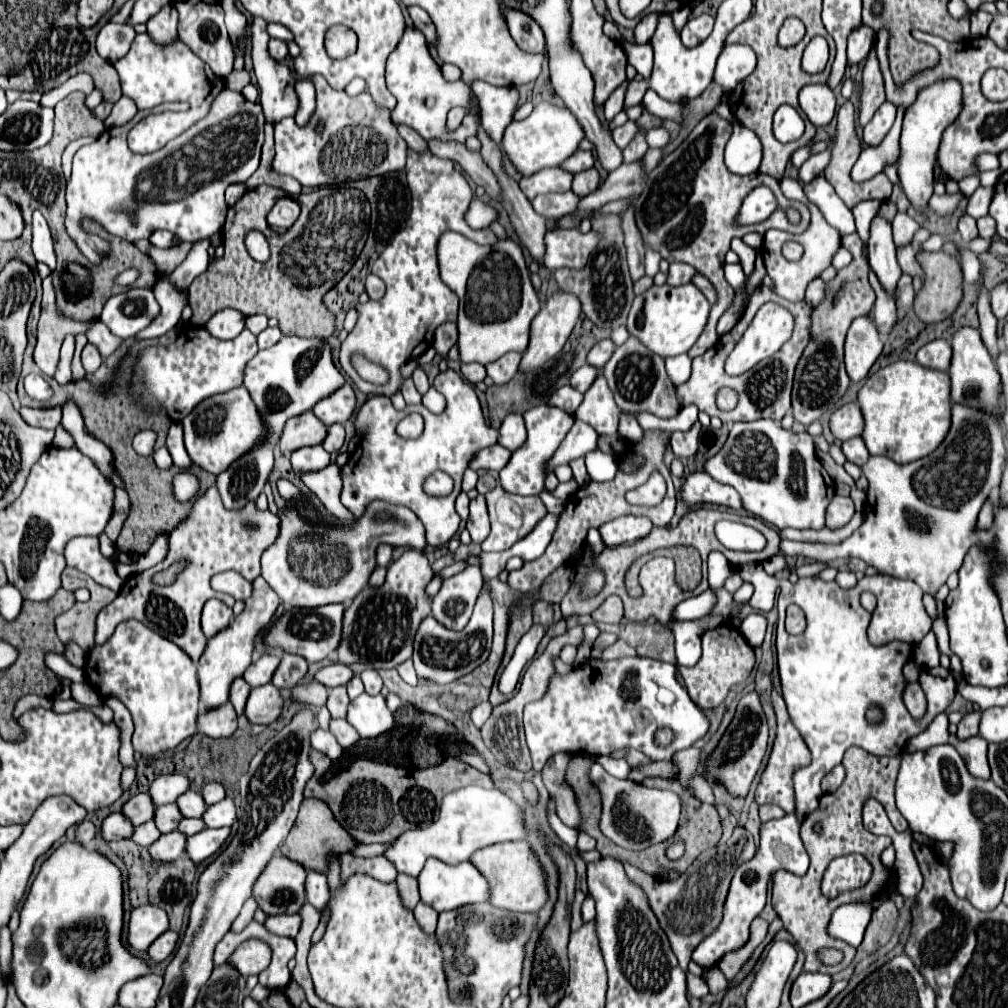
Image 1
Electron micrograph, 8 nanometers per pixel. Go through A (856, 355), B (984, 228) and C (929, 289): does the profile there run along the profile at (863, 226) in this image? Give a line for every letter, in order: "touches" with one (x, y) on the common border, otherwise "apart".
A: apart
B: apart
C: apart

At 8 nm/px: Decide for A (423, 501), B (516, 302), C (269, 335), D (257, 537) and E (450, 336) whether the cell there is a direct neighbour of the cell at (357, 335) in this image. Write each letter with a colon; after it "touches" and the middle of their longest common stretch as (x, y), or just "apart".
A: touches (381, 395)
B: touches (439, 266)
C: apart
D: apart
E: touches (437, 326)

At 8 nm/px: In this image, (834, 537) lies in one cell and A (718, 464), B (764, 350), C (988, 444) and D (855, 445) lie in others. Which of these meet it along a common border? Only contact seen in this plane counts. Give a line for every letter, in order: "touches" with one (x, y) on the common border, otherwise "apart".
A: touches (802, 528)
B: apart
C: touches (827, 542)
D: apart

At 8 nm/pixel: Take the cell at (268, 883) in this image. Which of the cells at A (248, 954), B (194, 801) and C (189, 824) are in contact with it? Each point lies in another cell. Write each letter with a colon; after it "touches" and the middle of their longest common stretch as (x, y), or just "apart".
A: apart
B: apart
C: apart

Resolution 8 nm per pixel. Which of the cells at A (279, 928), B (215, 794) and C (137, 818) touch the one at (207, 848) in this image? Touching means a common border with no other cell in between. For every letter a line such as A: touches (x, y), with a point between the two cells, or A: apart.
A: apart
B: apart
C: apart

